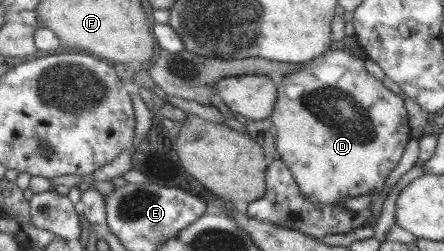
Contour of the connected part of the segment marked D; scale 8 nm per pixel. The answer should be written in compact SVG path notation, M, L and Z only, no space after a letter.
M343 46L336 50L328 49L318 58L314 58L299 66L299 71L293 71L293 73L283 77L283 80L276 87L277 96L274 100L272 111L268 116L272 122L272 131L275 132L274 144L280 159L291 171L299 192L311 202L341 207L342 202L347 197L358 197L361 195L374 196L375 194L379 194L384 180L387 178L389 172L395 168L397 162L399 162L403 148L405 148L405 144L410 139L410 128L407 120L407 111L403 104L403 97L397 96L394 92L385 88L382 81L370 76L364 69L363 61L364 58L357 56L357 54L352 54Z

